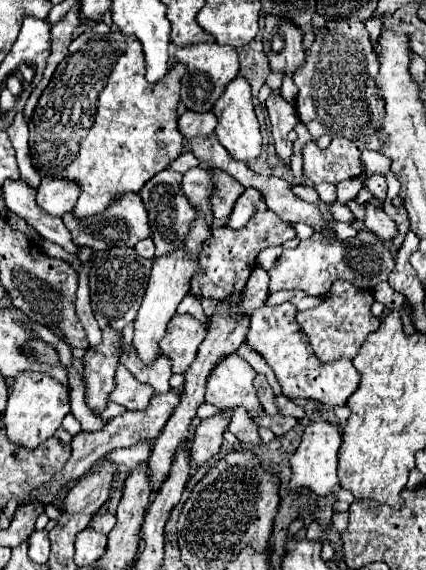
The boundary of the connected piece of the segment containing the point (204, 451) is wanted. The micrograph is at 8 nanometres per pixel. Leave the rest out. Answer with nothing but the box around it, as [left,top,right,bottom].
[189,412,229,468]

